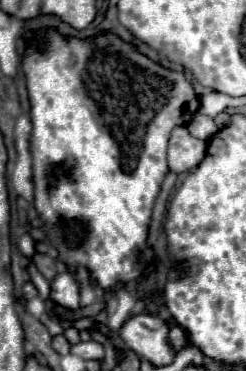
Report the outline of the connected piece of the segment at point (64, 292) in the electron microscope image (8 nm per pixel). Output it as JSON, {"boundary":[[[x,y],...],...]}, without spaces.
{"boundary":[[[63,271],[51,281],[51,299],[67,309],[79,307],[79,283],[71,271]]]}

